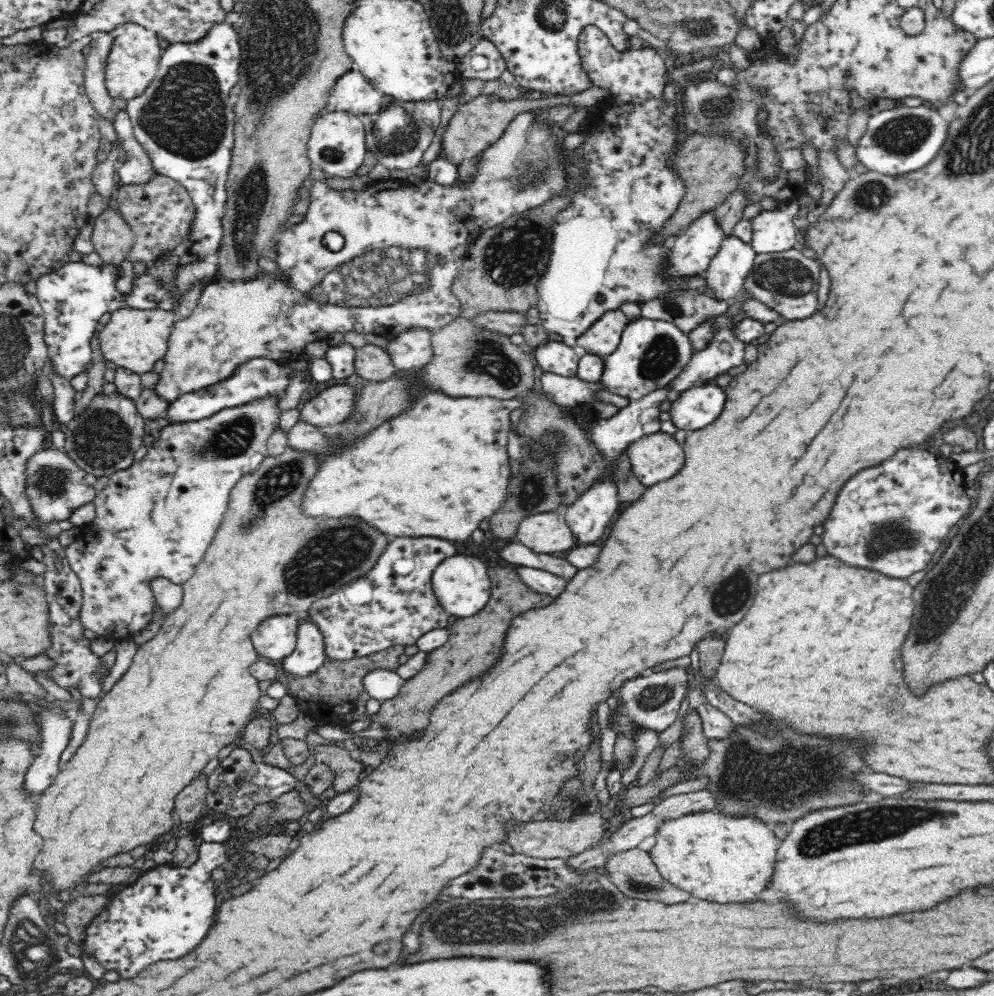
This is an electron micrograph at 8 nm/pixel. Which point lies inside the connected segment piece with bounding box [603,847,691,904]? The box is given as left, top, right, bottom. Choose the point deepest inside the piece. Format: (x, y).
(633, 872)

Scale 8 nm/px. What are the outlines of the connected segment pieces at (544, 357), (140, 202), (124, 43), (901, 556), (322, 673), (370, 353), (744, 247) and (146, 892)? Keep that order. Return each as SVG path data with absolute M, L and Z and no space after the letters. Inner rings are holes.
M548 340L531 350L538 371L551 372L558 376L574 376L579 364L580 353L565 342Z
M160 173L142 184L121 185L116 192L116 209L135 236L127 258L130 262L147 264L158 260L165 251L172 251L179 246L190 234L196 218L196 207L188 190Z
M132 22L119 24L111 34L114 36L114 44L106 62L106 89L112 100L123 98L129 101L140 96L155 79L163 54L161 40L156 32Z
M927 446L902 448L882 464L860 470L842 486L836 504L824 522L822 544L828 546L828 555L840 559L846 565L906 579L928 566L932 554L940 548L940 542L946 534L970 514L973 499L967 496L965 489L962 468L949 458L928 452Z
M396 644L385 651L376 654L355 658L350 660L326 659L324 664L312 672L310 676L296 676L285 673L283 682L288 684L287 694L296 697L299 706L305 710L305 714L310 715L316 723L339 724L340 716L348 712L348 708L336 708L336 704L352 704L358 700L358 694L363 690L362 678L371 670L388 669L396 671L398 666L398 656L403 653L405 645Z
M366 343L355 349L355 380L378 381L388 380L397 370L387 349Z
M734 234L732 236L725 236L721 242L717 256L714 256L714 259L710 261L704 274L711 296L720 302L739 296L740 292L744 290L744 278L752 270L756 256L757 253L750 244L742 242Z
M206 842L199 844L199 857L188 867L176 865L156 865L140 875L140 878L120 890L108 904L106 910L94 916L94 920L86 926L86 939L82 949L96 957L106 970L118 968L124 978L134 976L144 966L158 960L174 960L188 952L192 952L206 936L210 926L214 924L216 914L216 888L211 872L224 865L227 859L229 843Z

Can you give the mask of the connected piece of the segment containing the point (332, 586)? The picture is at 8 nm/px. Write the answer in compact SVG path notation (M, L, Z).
M288 445L280 456L266 457L256 472L246 474L238 480L238 484L230 492L228 510L226 510L226 514L224 514L224 518L222 518L222 522L214 534L212 544L208 546L208 550L206 550L202 562L198 564L194 576L186 584L182 584L182 588L184 588L182 604L178 606L178 610L174 610L172 614L163 618L161 627L152 640L139 645L136 654L134 654L132 666L128 668L120 680L109 686L109 691L104 693L100 699L97 704L98 708L92 716L84 744L76 750L76 754L70 758L70 762L64 764L64 770L56 776L54 784L42 792L42 796L38 798L38 806L36 806L34 832L44 838L44 848L36 856L34 872L44 874L44 880L46 880L46 884L50 884L52 893L58 894L58 892L74 888L88 874L94 873L95 869L100 869L101 862L104 860L108 860L120 852L130 852L136 846L153 842L154 838L160 837L175 828L177 822L173 812L175 796L184 790L196 776L201 774L200 772L206 764L212 758L217 757L216 755L221 748L232 744L239 736L240 731L245 729L250 716L259 712L258 700L264 693L258 685L259 680L248 672L248 668L262 657L256 652L254 645L250 644L250 640L244 640L244 636L248 636L256 628L256 624L260 624L262 620L266 620L268 617L294 613L308 614L308 610L315 600L330 596L338 588L349 584L351 580L364 576L385 551L389 543L386 536L360 518L344 516L344 518L324 520L324 518L312 518L312 516L304 514L300 504L302 504L304 492L306 492L312 476L316 476L319 467L320 462L318 462L316 454L301 452Z

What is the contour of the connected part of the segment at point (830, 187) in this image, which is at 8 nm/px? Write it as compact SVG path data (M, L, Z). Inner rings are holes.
M829 150L818 151L818 169L820 171L820 185L823 192L819 204L830 206L834 196L846 186L847 170L842 167L835 153Z

